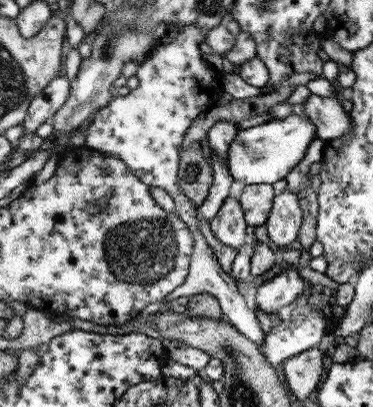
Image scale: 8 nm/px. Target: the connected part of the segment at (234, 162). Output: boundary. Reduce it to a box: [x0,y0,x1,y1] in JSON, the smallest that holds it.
[228,114,316,184]

